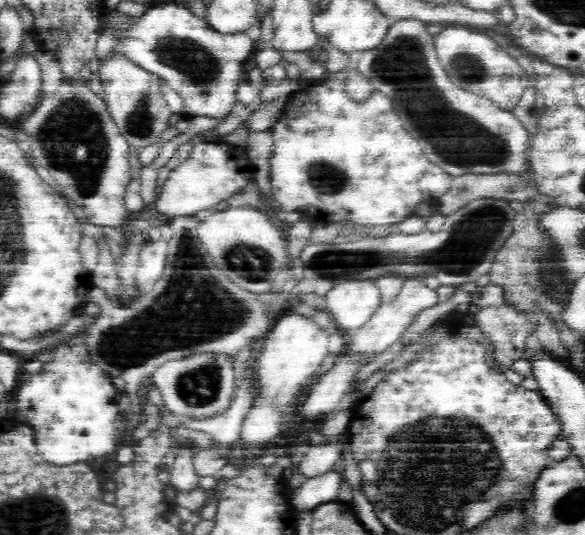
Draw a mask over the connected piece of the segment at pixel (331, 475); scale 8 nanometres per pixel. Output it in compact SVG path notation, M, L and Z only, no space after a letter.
M337 469L309 478L297 490L291 490L291 507L297 513L335 501L343 484L343 475Z

